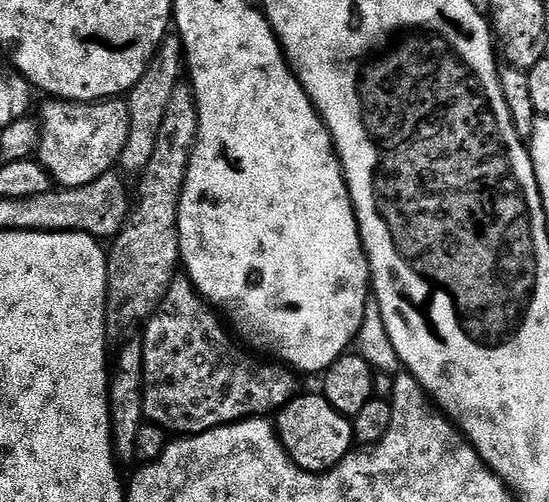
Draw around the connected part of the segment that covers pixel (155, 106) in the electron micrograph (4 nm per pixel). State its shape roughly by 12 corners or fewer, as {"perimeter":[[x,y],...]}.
{"perimeter":[[168,36],[128,91],[130,136],[119,169],[139,175],[174,88],[184,46]]}

